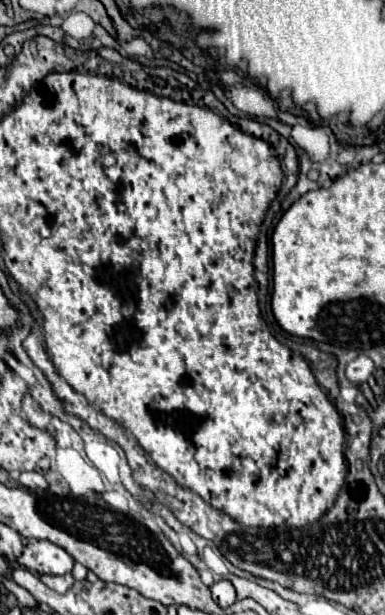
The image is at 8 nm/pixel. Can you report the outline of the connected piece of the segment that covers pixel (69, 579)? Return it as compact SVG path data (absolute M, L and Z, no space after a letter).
M41 574L39 576L41 582L45 586L49 586L51 590L59 592L59 590L67 590L71 584L73 584L73 576L71 574L63 574L63 576L49 576L49 574Z

